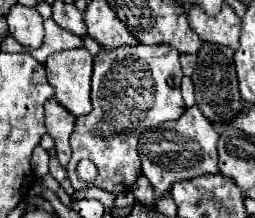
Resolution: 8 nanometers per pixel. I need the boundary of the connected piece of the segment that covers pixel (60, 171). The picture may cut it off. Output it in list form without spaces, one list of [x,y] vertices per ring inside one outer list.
[[[50,159],[50,175],[60,183],[60,187],[62,187],[68,195],[74,193],[72,185],[70,185],[70,179],[68,179],[68,173],[66,173],[66,169],[60,165],[58,159]]]

